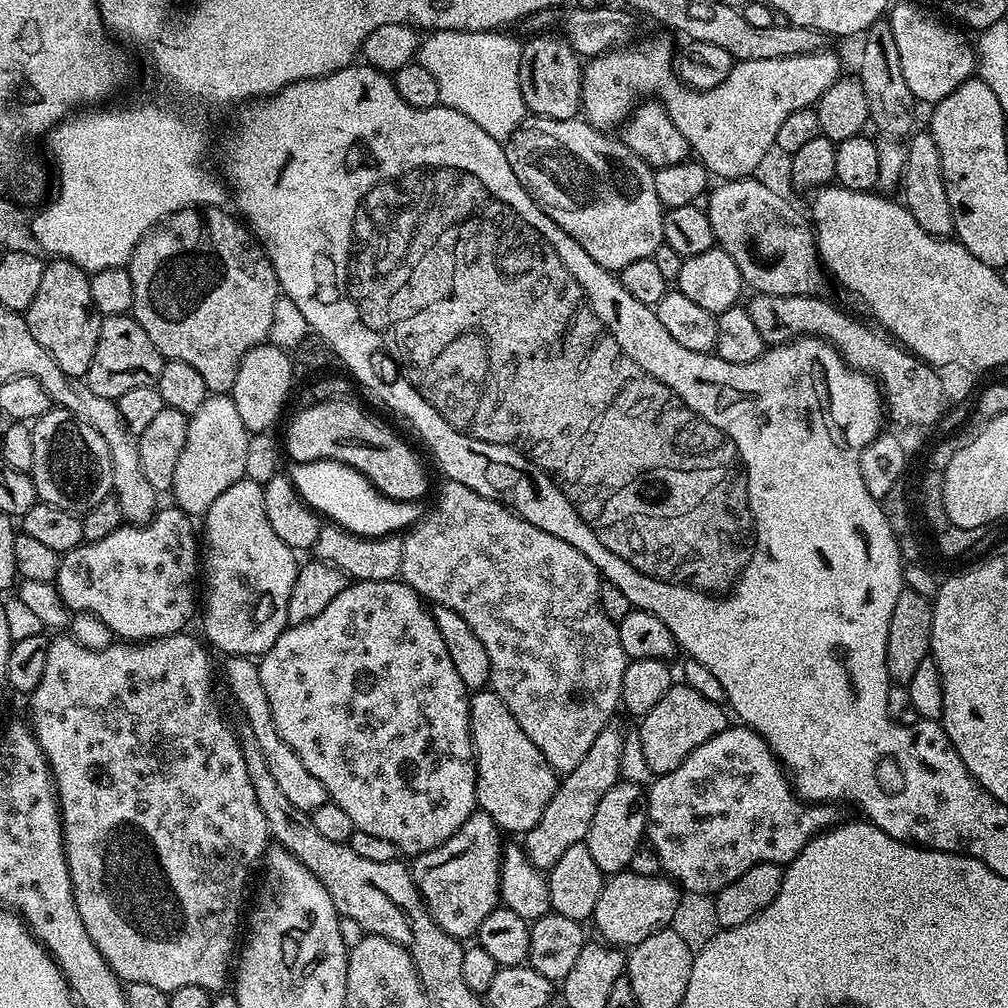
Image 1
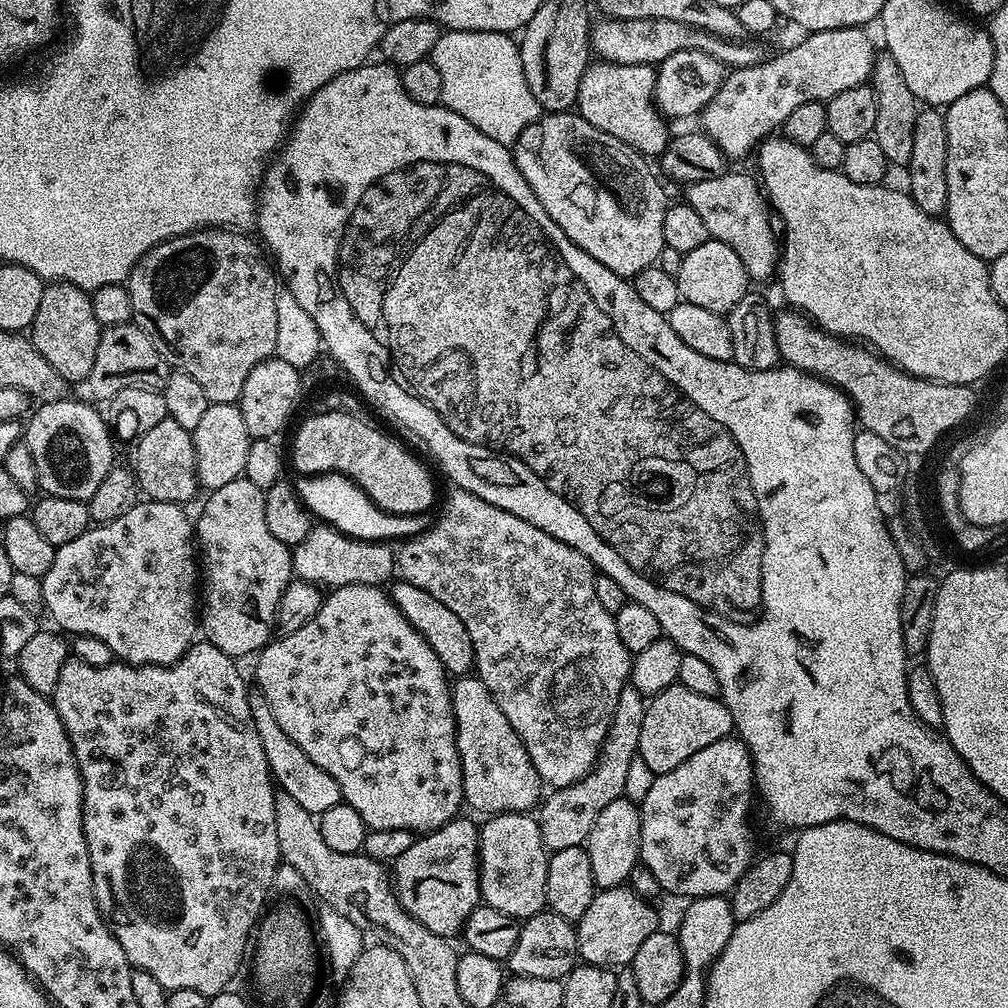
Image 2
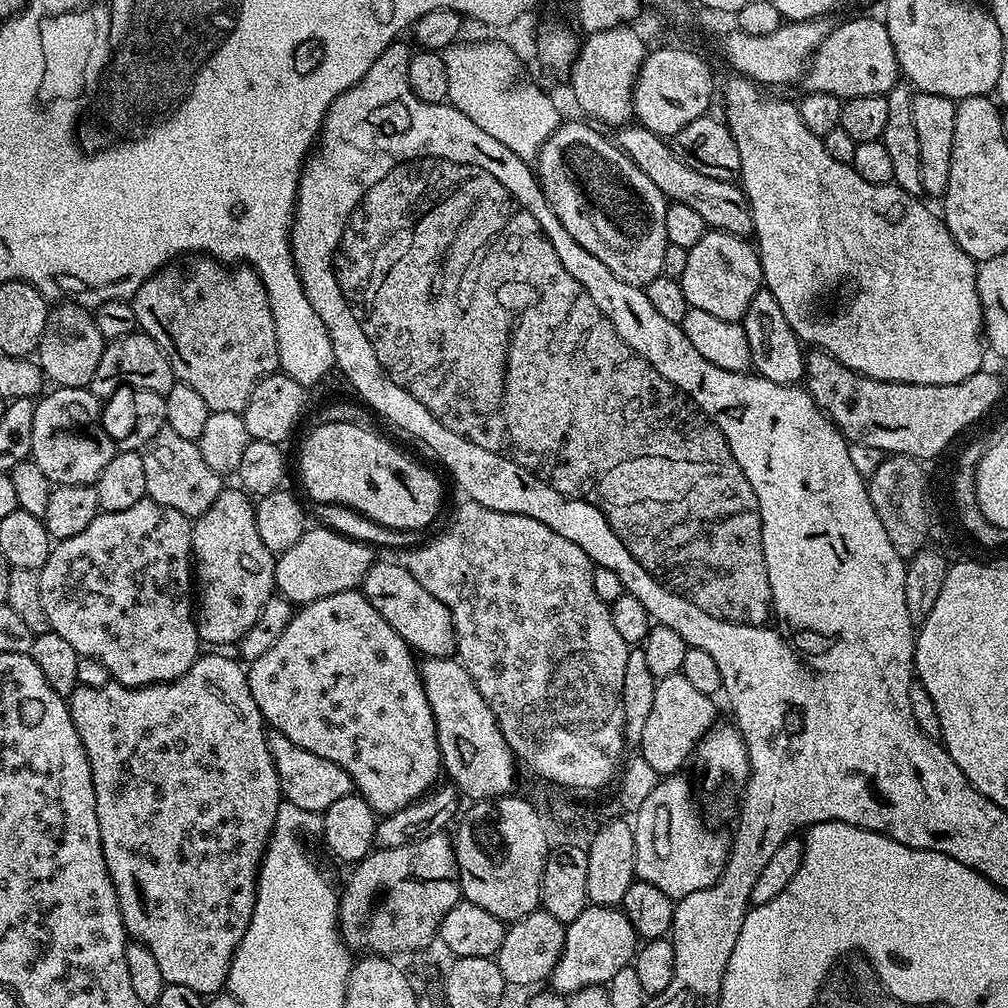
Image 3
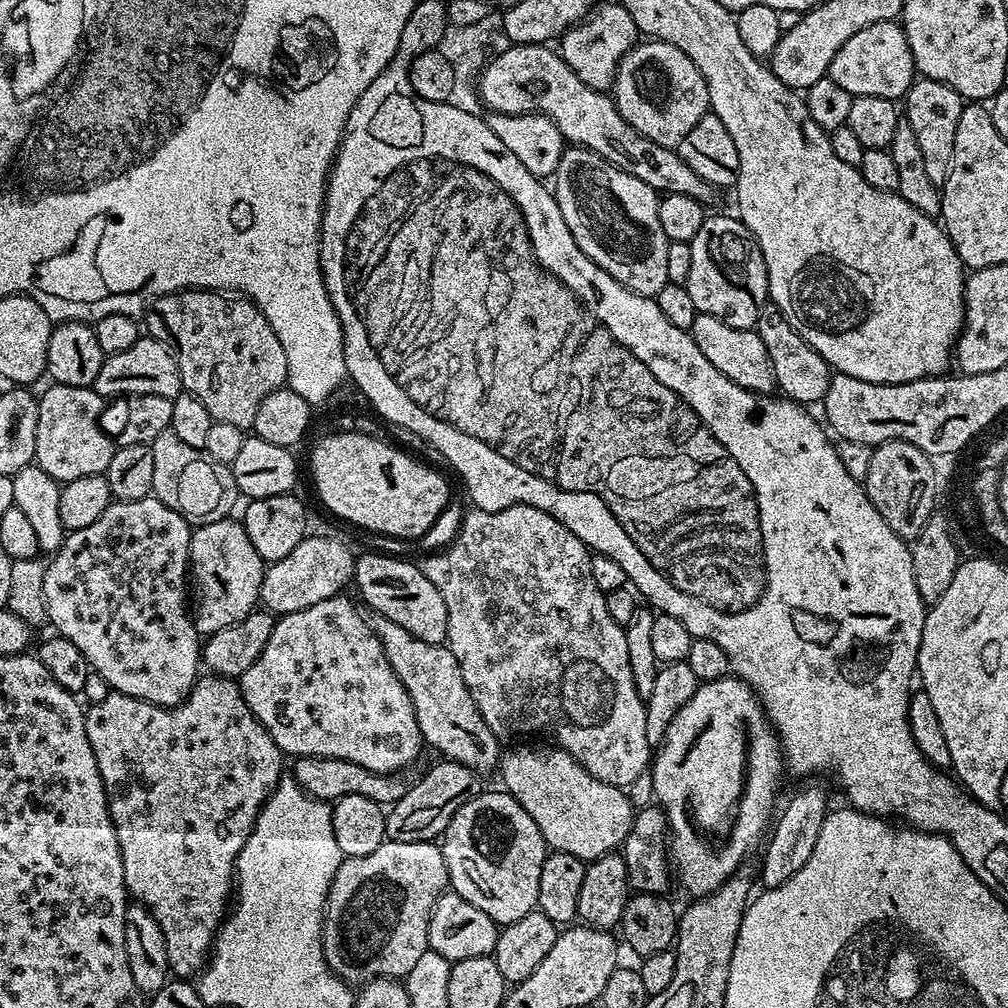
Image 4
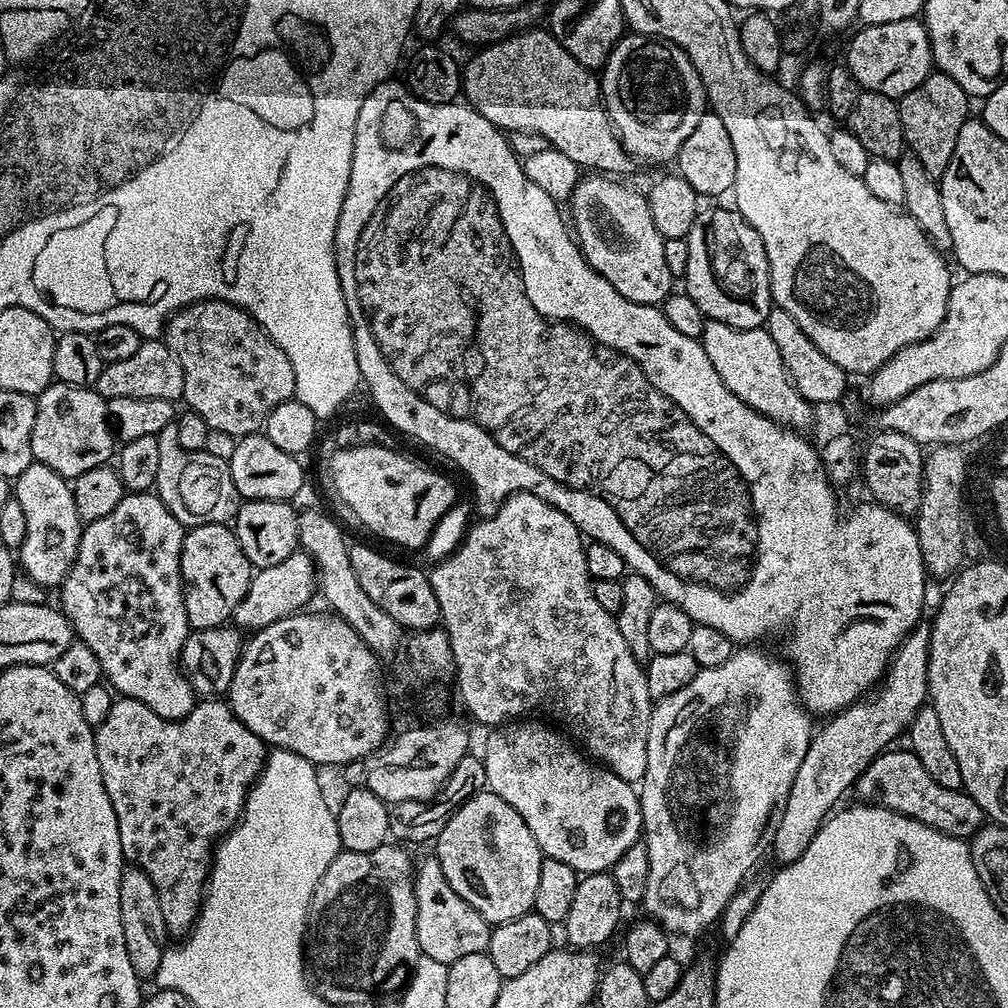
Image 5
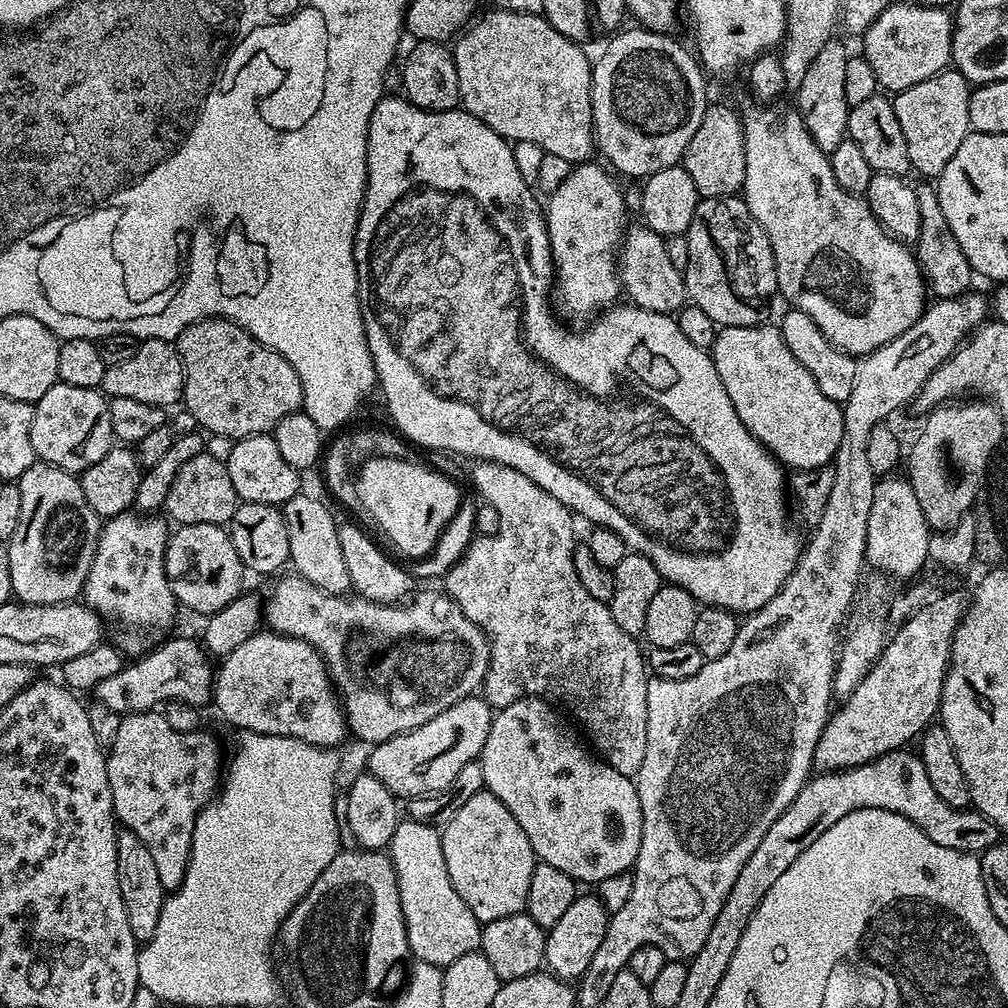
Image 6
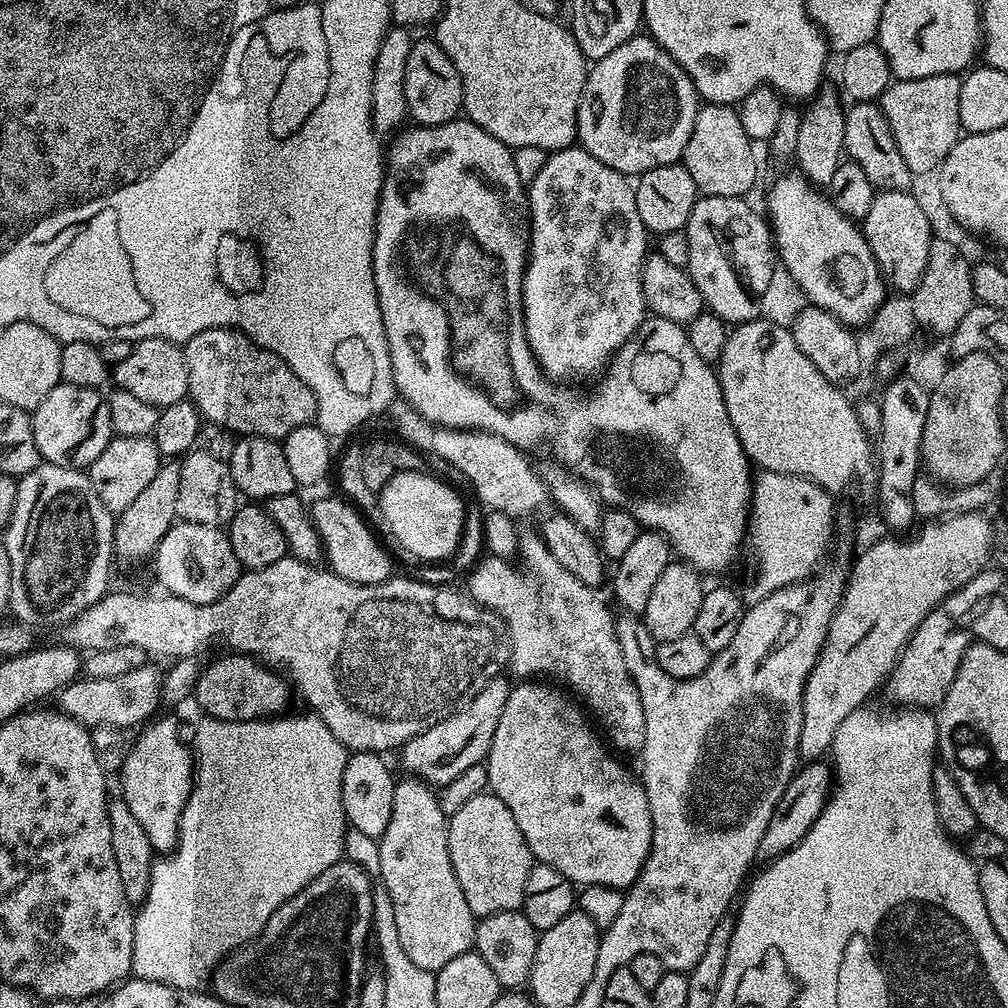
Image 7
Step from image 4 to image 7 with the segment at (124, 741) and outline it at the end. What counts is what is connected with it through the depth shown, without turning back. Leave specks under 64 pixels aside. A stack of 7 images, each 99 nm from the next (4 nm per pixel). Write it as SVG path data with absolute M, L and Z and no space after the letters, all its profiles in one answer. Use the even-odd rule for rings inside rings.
M160 719L145 723L139 729L140 737L133 744L131 741L124 764L118 771L119 795L126 806L130 806L134 818L138 818L142 830L146 830L153 853L170 854L180 839L182 810L192 793L194 752L185 741L185 745L180 741L174 721Z

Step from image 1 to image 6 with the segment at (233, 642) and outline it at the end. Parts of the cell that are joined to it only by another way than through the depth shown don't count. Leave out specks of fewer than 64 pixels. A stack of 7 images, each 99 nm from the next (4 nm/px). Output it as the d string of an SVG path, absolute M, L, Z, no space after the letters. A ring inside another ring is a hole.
M182 524L168 537L166 574L177 605L211 614L241 595L246 569L234 550L231 531L219 524Z

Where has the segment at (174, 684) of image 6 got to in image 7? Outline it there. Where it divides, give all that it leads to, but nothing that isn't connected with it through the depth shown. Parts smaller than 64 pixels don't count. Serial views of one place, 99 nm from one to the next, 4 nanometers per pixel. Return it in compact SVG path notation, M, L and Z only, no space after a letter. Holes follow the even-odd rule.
M151 663L130 670L130 674L117 674L115 678L77 678L58 693L59 711L87 726L89 729L108 725L121 730L135 729L157 715L156 707L161 707L161 669L152 668Z

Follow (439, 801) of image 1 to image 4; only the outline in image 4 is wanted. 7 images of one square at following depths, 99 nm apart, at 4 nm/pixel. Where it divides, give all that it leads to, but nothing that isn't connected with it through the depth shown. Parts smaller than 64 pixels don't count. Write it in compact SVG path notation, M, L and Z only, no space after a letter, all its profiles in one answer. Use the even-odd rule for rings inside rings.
M347 595L331 596L328 600L318 602L306 610L283 613L276 620L274 630L270 634L270 642L266 642L266 650L258 654L258 662L250 666L244 675L239 677L238 683L250 710L262 722L262 726L274 738L274 742L280 747L281 753L285 757L295 758L298 756L321 756L322 758L338 758L346 762L354 762L358 766L366 766L366 770L376 772L380 776L391 776L403 773L403 768L408 768L420 756L420 748L425 747L424 735L420 733L418 718L414 714L414 706L410 702L410 694L406 686L398 678L390 666L390 662L384 653L382 642L376 637L376 632L372 629L371 623L347 600Z

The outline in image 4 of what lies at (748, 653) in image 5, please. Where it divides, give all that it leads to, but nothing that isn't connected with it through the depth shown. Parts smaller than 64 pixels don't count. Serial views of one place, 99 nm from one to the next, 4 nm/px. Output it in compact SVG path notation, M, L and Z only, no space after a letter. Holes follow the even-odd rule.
M732 674L721 680L705 680L690 702L674 714L663 740L655 749L650 764L654 800L668 817L675 883L677 880L689 892L689 897L709 896L738 871L732 864L724 864L724 860L728 860L732 832L736 832L736 824L740 824L740 804L744 804L744 792L748 792L748 772L752 772L752 732L748 732L748 728L752 728L752 716L756 716L760 724L769 723L750 685Z

